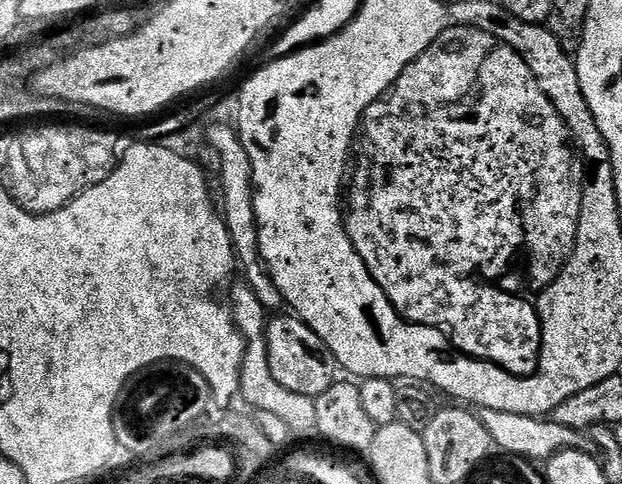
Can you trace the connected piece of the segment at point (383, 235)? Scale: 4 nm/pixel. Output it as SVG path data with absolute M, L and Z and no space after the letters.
M458 26L443 32L426 51L418 54L418 58L414 58L414 62L410 62L410 66L406 66L406 70L402 70L402 74L393 82L392 89L372 103L361 116L358 139L354 144L354 167L346 184L344 228L348 231L354 250L358 250L368 269L372 269L372 273L384 284L386 302L396 304L402 314L406 314L404 320L408 320L408 324L424 324L427 332L436 332L462 358L485 364L512 379L533 379L538 370L543 369L544 359L550 350L546 340L544 314L538 312L541 308L534 308L527 295L519 296L519 291L496 292L494 286L486 282L484 274L494 274L494 270L500 268L508 272L518 266L531 266L534 250L544 248L546 252L546 248L552 248L554 232L560 232L556 238L560 248L574 245L578 238L578 222L582 222L585 179L586 164L576 147L576 141L572 139L572 131L542 86L538 86L538 78L534 78L530 66L526 66L524 59L510 46L506 46L506 42L494 38L494 34Z

